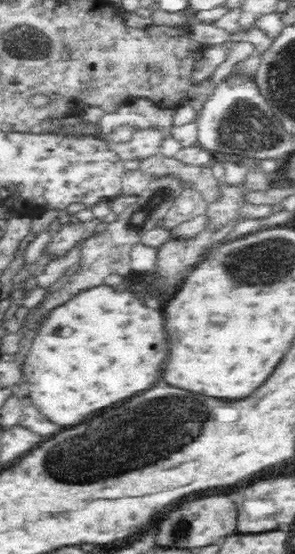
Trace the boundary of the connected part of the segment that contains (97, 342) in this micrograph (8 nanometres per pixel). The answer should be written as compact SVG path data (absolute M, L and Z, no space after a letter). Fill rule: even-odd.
M101 284L100 286L92 287L83 292L77 293L75 297L71 298L67 303L56 307L51 310L45 317L46 320L39 326L38 332L34 336L32 343L30 345L29 354L22 360L25 362L27 367L27 377L28 381L31 383L29 385L29 399L32 403L35 403L35 407L39 409L42 415L45 415L49 421L57 423L57 425L65 425L65 427L75 427L87 419L91 419L95 413L107 409L107 407L113 407L115 403L121 403L129 397L135 397L137 393L141 391L147 391L151 389L157 381L161 381L163 377L163 363L169 355L169 345L167 345L167 339L165 339L165 329L163 329L163 315L151 307L145 307L139 299L141 299L142 291L136 290L128 285L128 288L124 290L117 290L113 286L106 286Z

